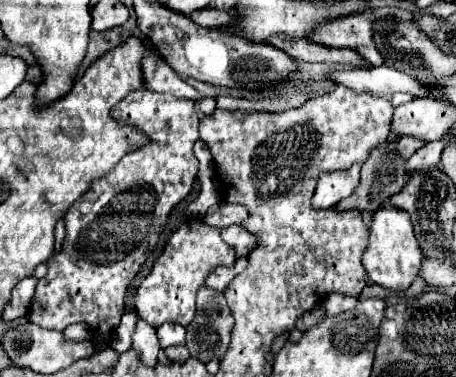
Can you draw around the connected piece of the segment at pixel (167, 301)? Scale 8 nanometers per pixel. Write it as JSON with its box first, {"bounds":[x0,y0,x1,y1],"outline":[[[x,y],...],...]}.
{"bounds":[136,217,236,327],"outline":[[[200,217],[190,219],[174,231],[150,275],[140,283],[136,293],[138,315],[152,327],[160,327],[162,323],[178,323],[184,327],[190,325],[196,313],[196,293],[204,287],[208,273],[216,267],[232,267],[236,259],[236,251],[222,241],[220,229],[206,225]]]}

